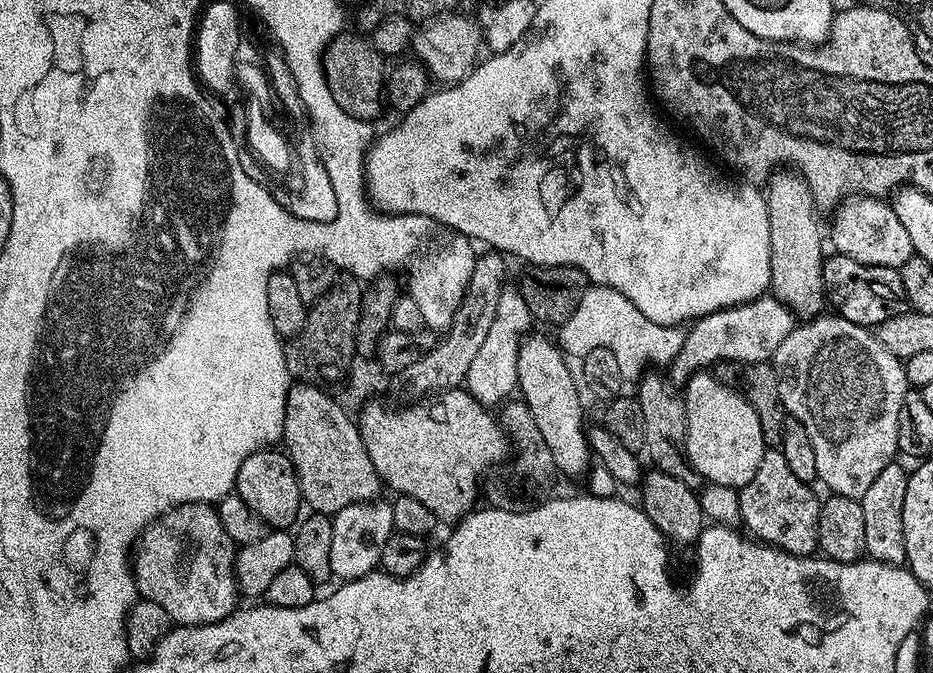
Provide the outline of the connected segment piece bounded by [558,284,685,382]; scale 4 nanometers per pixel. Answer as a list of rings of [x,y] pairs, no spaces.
[[[592,284],[586,294],[582,294],[582,302],[578,302],[578,310],[570,314],[564,324],[559,325],[560,340],[558,344],[569,357],[583,358],[598,347],[605,347],[618,358],[618,365],[625,381],[643,377],[647,364],[671,365],[672,359],[682,350],[685,329],[674,324],[650,322],[626,294],[618,294],[618,290],[607,288],[601,284]]]

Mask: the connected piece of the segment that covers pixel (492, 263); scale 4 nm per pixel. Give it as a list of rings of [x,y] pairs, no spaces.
[[[488,250],[477,255],[474,262],[474,274],[468,284],[468,294],[460,311],[456,313],[454,322],[439,337],[432,350],[420,358],[418,362],[407,366],[406,370],[398,376],[399,382],[404,383],[408,392],[413,392],[413,397],[424,398],[429,394],[449,392],[452,388],[459,388],[467,381],[470,374],[470,362],[474,362],[474,354],[482,346],[490,326],[494,326],[494,313],[498,311],[498,298],[506,287],[504,275],[508,272],[509,261],[501,253]]]

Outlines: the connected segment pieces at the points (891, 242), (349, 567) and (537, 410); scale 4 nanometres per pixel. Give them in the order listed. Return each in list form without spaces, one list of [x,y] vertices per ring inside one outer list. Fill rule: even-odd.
[[[875,196],[849,198],[835,209],[834,215],[832,244],[839,255],[854,258],[854,262],[899,270],[914,254],[910,234],[906,234],[902,222],[898,222],[898,214],[894,214],[887,199]]]
[[[384,498],[369,500],[366,504],[351,504],[331,517],[334,535],[330,542],[330,570],[337,581],[347,582],[369,576],[380,568],[382,546],[394,534],[392,505]]]
[[[529,335],[518,350],[519,395],[530,410],[538,431],[546,446],[550,446],[550,458],[557,473],[583,477],[589,471],[590,449],[584,424],[584,408],[580,405],[580,392],[576,380],[568,369],[565,353],[544,336]]]

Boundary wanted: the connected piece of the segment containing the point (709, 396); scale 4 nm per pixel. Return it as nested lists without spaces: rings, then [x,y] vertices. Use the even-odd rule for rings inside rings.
[[[708,370],[695,372],[682,388],[682,403],[684,405],[684,452],[692,463],[693,470],[701,481],[717,484],[718,486],[730,486],[737,490],[746,486],[754,474],[758,474],[758,466],[762,466],[762,458],[766,451],[764,435],[762,434],[762,422],[758,422],[758,414],[754,406],[745,399],[741,393],[729,384],[724,384],[715,374]]]

